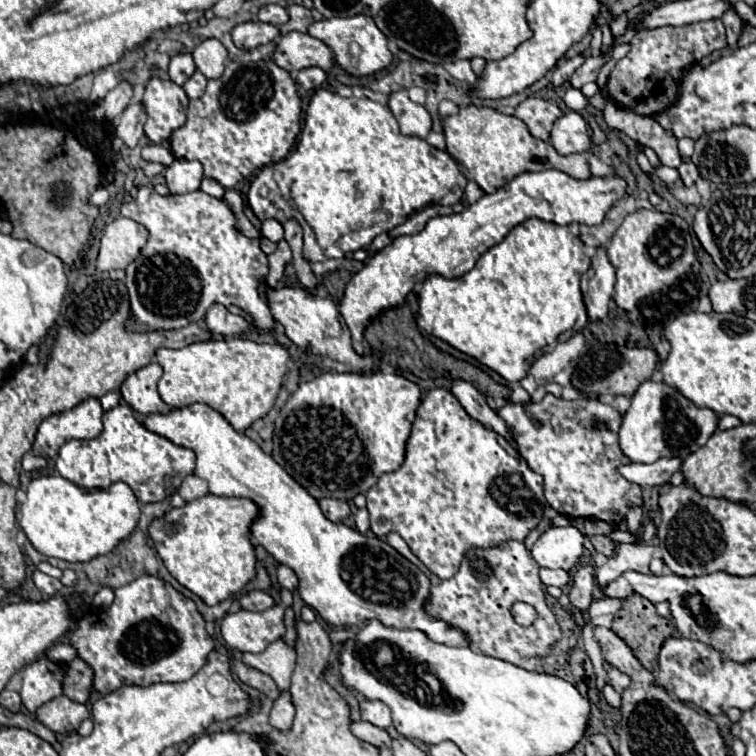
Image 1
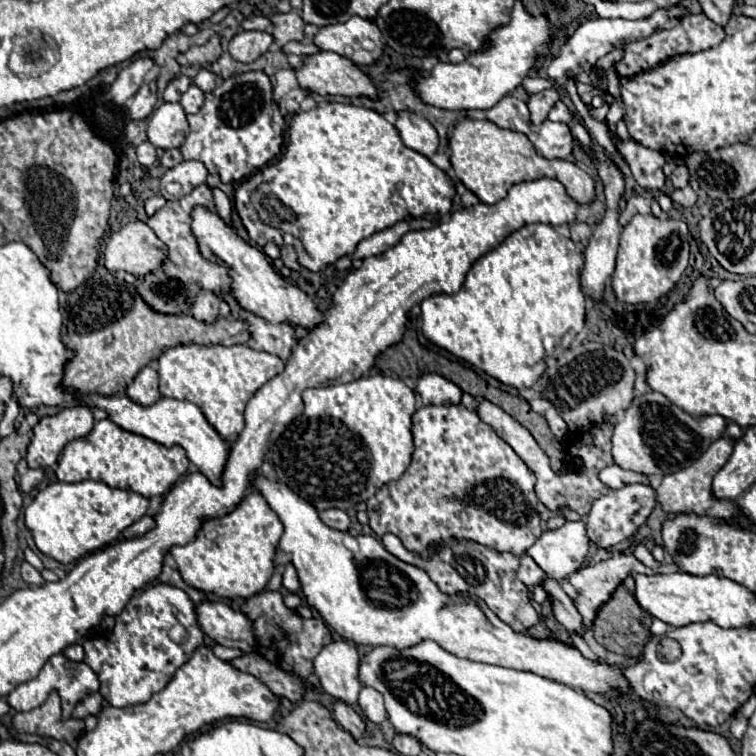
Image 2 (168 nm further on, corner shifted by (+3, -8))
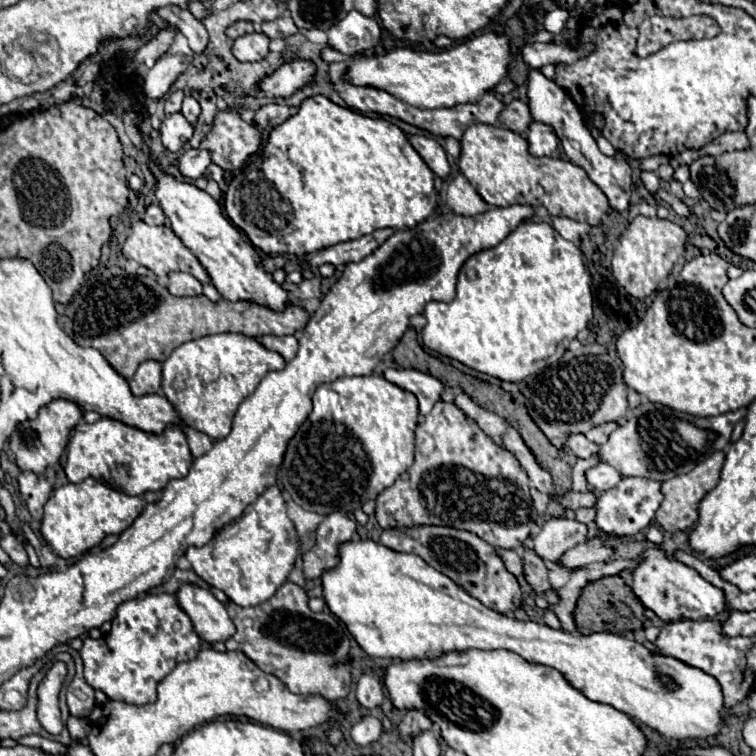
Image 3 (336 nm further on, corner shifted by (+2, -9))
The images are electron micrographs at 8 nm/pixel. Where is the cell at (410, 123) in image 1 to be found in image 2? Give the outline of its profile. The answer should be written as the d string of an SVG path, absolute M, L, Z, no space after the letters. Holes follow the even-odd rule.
M401 111L401 113L397 113L395 127L407 147L419 151L425 157L431 157L437 151L439 137L427 119L419 117L415 113L409 113L409 111Z

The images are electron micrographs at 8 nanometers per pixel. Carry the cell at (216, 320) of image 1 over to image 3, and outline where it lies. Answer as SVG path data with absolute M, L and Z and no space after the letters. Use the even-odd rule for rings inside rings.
M174 272L172 276L168 276L168 280L168 290L172 296L202 296L202 282L198 282L192 274Z

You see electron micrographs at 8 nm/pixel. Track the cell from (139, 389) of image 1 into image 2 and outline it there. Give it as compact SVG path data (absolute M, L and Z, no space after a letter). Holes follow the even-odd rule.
M145 367L139 371L139 375L133 379L133 383L127 387L127 397L139 405L153 405L159 399L159 375L153 367Z

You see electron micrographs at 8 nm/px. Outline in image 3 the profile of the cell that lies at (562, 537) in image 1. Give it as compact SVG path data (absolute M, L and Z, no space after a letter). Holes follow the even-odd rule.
M550 518L534 536L534 552L542 560L560 562L562 554L586 542L586 526L570 518Z

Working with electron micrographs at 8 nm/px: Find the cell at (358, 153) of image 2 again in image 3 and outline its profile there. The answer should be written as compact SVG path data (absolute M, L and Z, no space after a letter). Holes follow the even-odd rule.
M314 96L304 100L292 118L270 132L268 142L256 156L256 166L252 156L242 174L234 176L224 198L224 208L230 220L246 232L258 250L266 254L290 254L300 258L304 254L330 248L338 242L372 234L380 228L402 230L422 224L426 218L436 214L438 208L434 178L434 172L410 146L404 132L396 124L380 116L372 118L356 110L342 108L324 96ZM272 188L278 192L278 206L272 204ZM284 196L292 206L290 210L284 210Z

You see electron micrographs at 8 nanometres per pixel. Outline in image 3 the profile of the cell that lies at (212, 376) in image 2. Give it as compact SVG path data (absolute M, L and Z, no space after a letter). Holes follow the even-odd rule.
M214 334L214 336L204 336L198 340L190 340L180 344L162 364L162 390L166 398L176 406L180 416L196 430L212 436L214 440L228 436L232 430L234 414L242 400L250 396L260 380L274 370L282 370L286 366L284 358L278 352L266 350L262 344L258 344L254 338L248 338L244 334Z

